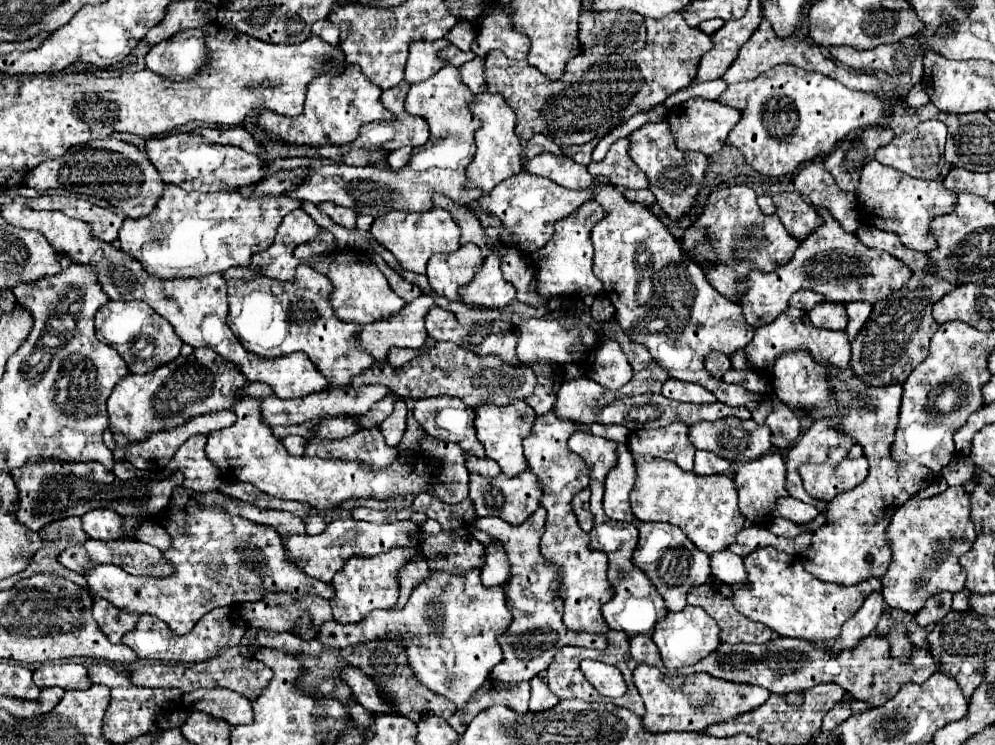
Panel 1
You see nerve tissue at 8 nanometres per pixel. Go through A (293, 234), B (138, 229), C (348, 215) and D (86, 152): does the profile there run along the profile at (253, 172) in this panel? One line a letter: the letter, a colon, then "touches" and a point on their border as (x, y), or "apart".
A: apart
B: touches (198, 192)
C: apart
D: touches (155, 167)

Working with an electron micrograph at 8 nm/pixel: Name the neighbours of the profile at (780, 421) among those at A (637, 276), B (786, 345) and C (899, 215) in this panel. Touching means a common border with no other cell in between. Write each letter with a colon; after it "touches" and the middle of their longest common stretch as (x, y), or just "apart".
A: touches (770, 413)
B: apart
C: apart

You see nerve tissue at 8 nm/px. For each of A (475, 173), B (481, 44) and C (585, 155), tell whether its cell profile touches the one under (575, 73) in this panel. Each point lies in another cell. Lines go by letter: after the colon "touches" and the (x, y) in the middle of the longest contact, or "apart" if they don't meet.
A: touches (511, 109)
B: touches (504, 54)
C: touches (582, 143)

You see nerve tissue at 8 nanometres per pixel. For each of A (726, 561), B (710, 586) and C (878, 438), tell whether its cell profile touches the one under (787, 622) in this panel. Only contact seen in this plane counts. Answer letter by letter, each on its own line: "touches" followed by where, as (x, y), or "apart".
A: touches (746, 574)
B: touches (744, 615)
C: touches (830, 581)

